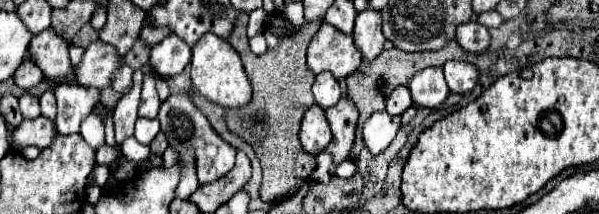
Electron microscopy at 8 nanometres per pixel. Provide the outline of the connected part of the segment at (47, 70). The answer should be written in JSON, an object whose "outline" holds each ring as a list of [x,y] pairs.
{"outline":[[[44,29],[42,33],[34,35],[28,53],[46,77],[60,77],[62,83],[76,83],[74,77],[70,77],[72,65],[68,57],[68,43],[52,29]]]}

